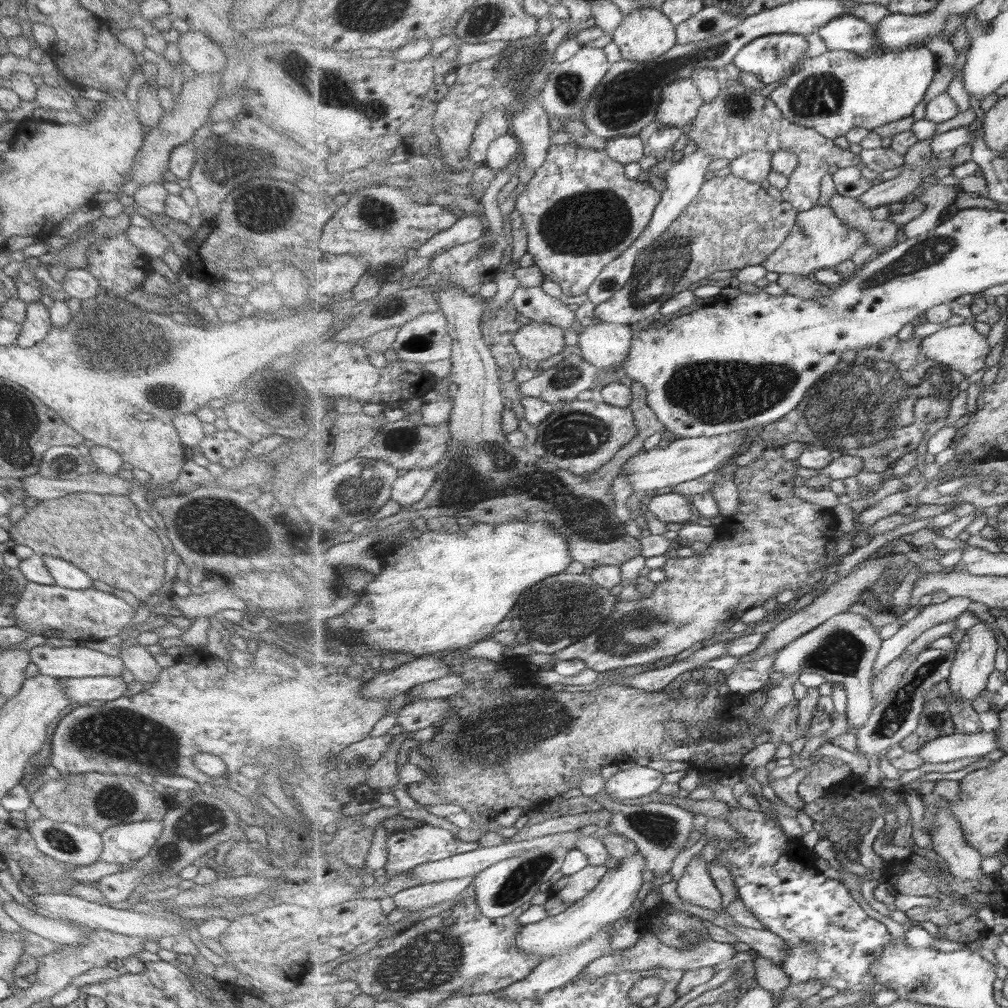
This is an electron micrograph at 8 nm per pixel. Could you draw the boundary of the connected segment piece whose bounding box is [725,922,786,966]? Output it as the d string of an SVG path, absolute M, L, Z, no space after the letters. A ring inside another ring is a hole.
M737 922L725 929L736 936L743 947L751 948L782 966L786 955L786 942L778 934L764 928L761 930L749 928Z

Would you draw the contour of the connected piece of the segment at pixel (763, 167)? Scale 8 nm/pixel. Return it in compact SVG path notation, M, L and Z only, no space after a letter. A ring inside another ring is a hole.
M755 150L737 158L729 164L731 173L749 182L761 184L768 180L772 173L772 158L770 150Z

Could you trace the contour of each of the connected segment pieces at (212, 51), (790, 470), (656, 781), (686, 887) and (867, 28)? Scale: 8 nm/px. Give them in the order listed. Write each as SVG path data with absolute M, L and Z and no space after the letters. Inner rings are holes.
M188 29L177 39L180 61L190 66L195 73L213 74L225 66L223 51L204 34Z
M771 445L753 462L738 467L734 478L740 498L738 511L733 517L725 518L720 528L721 536L709 544L706 552L690 558L667 559L662 568L666 579L658 582L650 595L637 600L620 600L597 632L591 631L583 641L557 652L556 660L584 660L588 668L599 674L624 666L651 664L667 656L677 656L706 638L711 641L715 641L716 635L718 639L722 638L747 610L763 606L785 590L794 591L798 597L819 588L826 577L828 556L825 546L834 540L831 533L837 530L837 519L831 509L796 494L793 478L797 476L797 466L800 464L796 460L787 460L783 456L781 446Z
M635 766L621 770L608 780L606 793L617 803L623 800L635 800L657 793L661 784L666 782L666 775L657 770Z
M700 853L695 855L677 882L677 892L684 902L719 912L725 908L723 894L709 874L709 865L709 862L700 856Z
M851 14L834 18L817 34L829 51L848 50L867 58L880 47L874 25Z

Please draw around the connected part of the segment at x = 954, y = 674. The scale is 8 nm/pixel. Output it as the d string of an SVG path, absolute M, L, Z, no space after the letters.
M979 620L975 625L968 628L967 632L966 638L958 645L959 651L948 675L948 686L950 686L950 692L958 700L966 700L973 704L977 700L977 696L988 688L989 677L992 672L997 670L995 668L995 656L997 656L999 644L997 644L995 632L983 620Z

